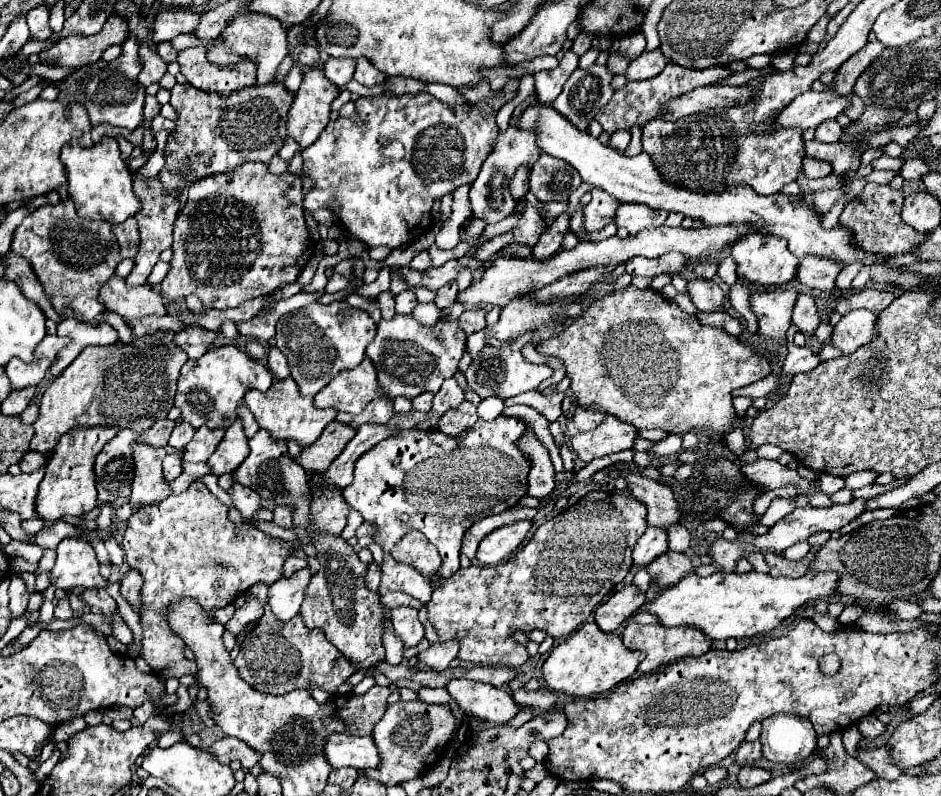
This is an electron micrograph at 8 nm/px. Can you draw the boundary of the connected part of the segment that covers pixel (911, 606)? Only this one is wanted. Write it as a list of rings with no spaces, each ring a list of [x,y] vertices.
[[[895,602],[891,610],[895,610],[893,614],[901,620],[913,620],[923,614],[923,608],[917,602]]]

